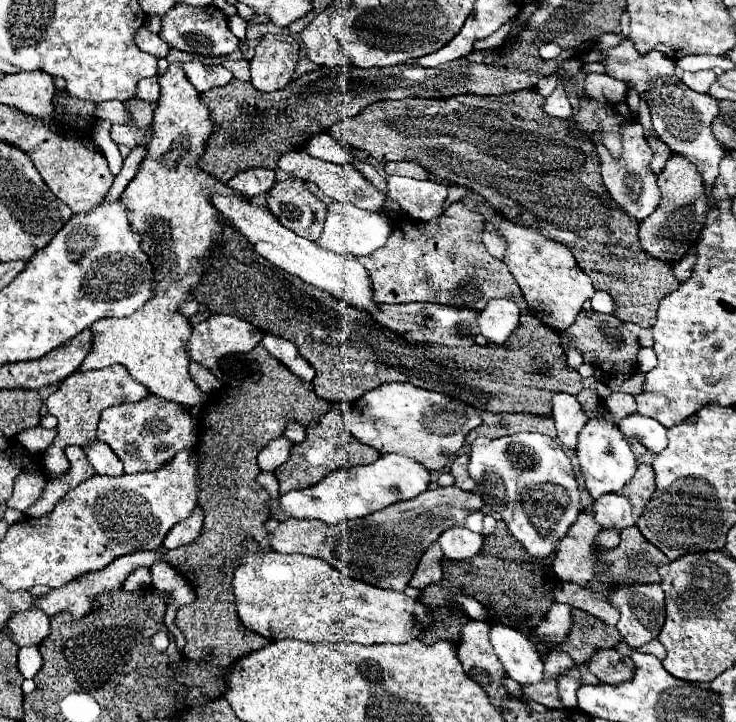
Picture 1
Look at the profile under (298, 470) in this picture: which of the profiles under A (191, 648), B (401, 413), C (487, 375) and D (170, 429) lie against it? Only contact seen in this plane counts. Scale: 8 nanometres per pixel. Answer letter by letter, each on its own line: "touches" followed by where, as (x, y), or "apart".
A: touches (321, 416)
B: touches (354, 435)
C: touches (339, 400)
D: apart

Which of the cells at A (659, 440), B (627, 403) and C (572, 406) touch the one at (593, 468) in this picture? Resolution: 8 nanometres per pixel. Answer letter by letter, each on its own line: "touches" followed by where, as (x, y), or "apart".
A: touches (623, 433)
B: touches (610, 421)
C: touches (578, 433)

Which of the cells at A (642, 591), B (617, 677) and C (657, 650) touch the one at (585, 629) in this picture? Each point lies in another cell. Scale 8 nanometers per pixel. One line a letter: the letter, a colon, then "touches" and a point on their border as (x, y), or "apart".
A: touches (619, 632)
B: touches (596, 649)
C: apart

